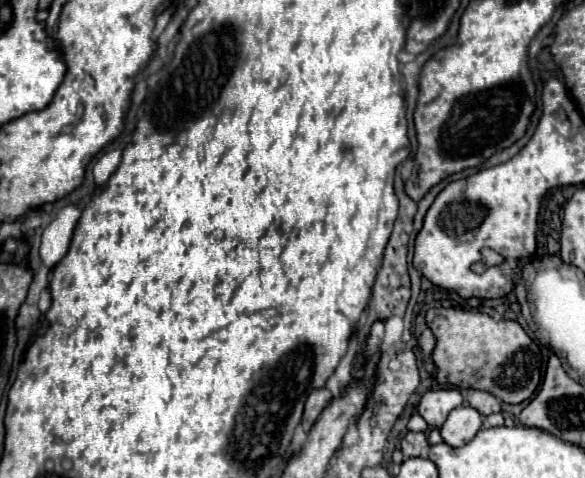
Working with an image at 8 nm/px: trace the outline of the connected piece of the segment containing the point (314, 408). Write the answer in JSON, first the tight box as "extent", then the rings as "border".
{"extent":[302,387,332,431],"border":[[[322,387],[322,389],[314,389],[308,399],[306,399],[306,407],[304,407],[304,417],[302,417],[302,425],[304,425],[304,431],[310,431],[310,427],[314,425],[314,421],[318,419],[318,415],[322,413],[322,409],[330,403],[332,399],[332,393]]]}

